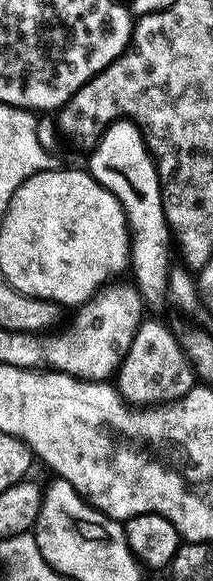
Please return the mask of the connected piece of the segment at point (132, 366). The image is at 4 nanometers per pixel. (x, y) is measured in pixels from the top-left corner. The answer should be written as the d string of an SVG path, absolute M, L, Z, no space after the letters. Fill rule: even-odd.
M144 320L129 344L129 352L123 358L117 371L117 389L127 402L138 406L152 406L161 402L172 402L174 398L185 396L197 385L195 369L187 359L177 336L170 325L164 322Z

